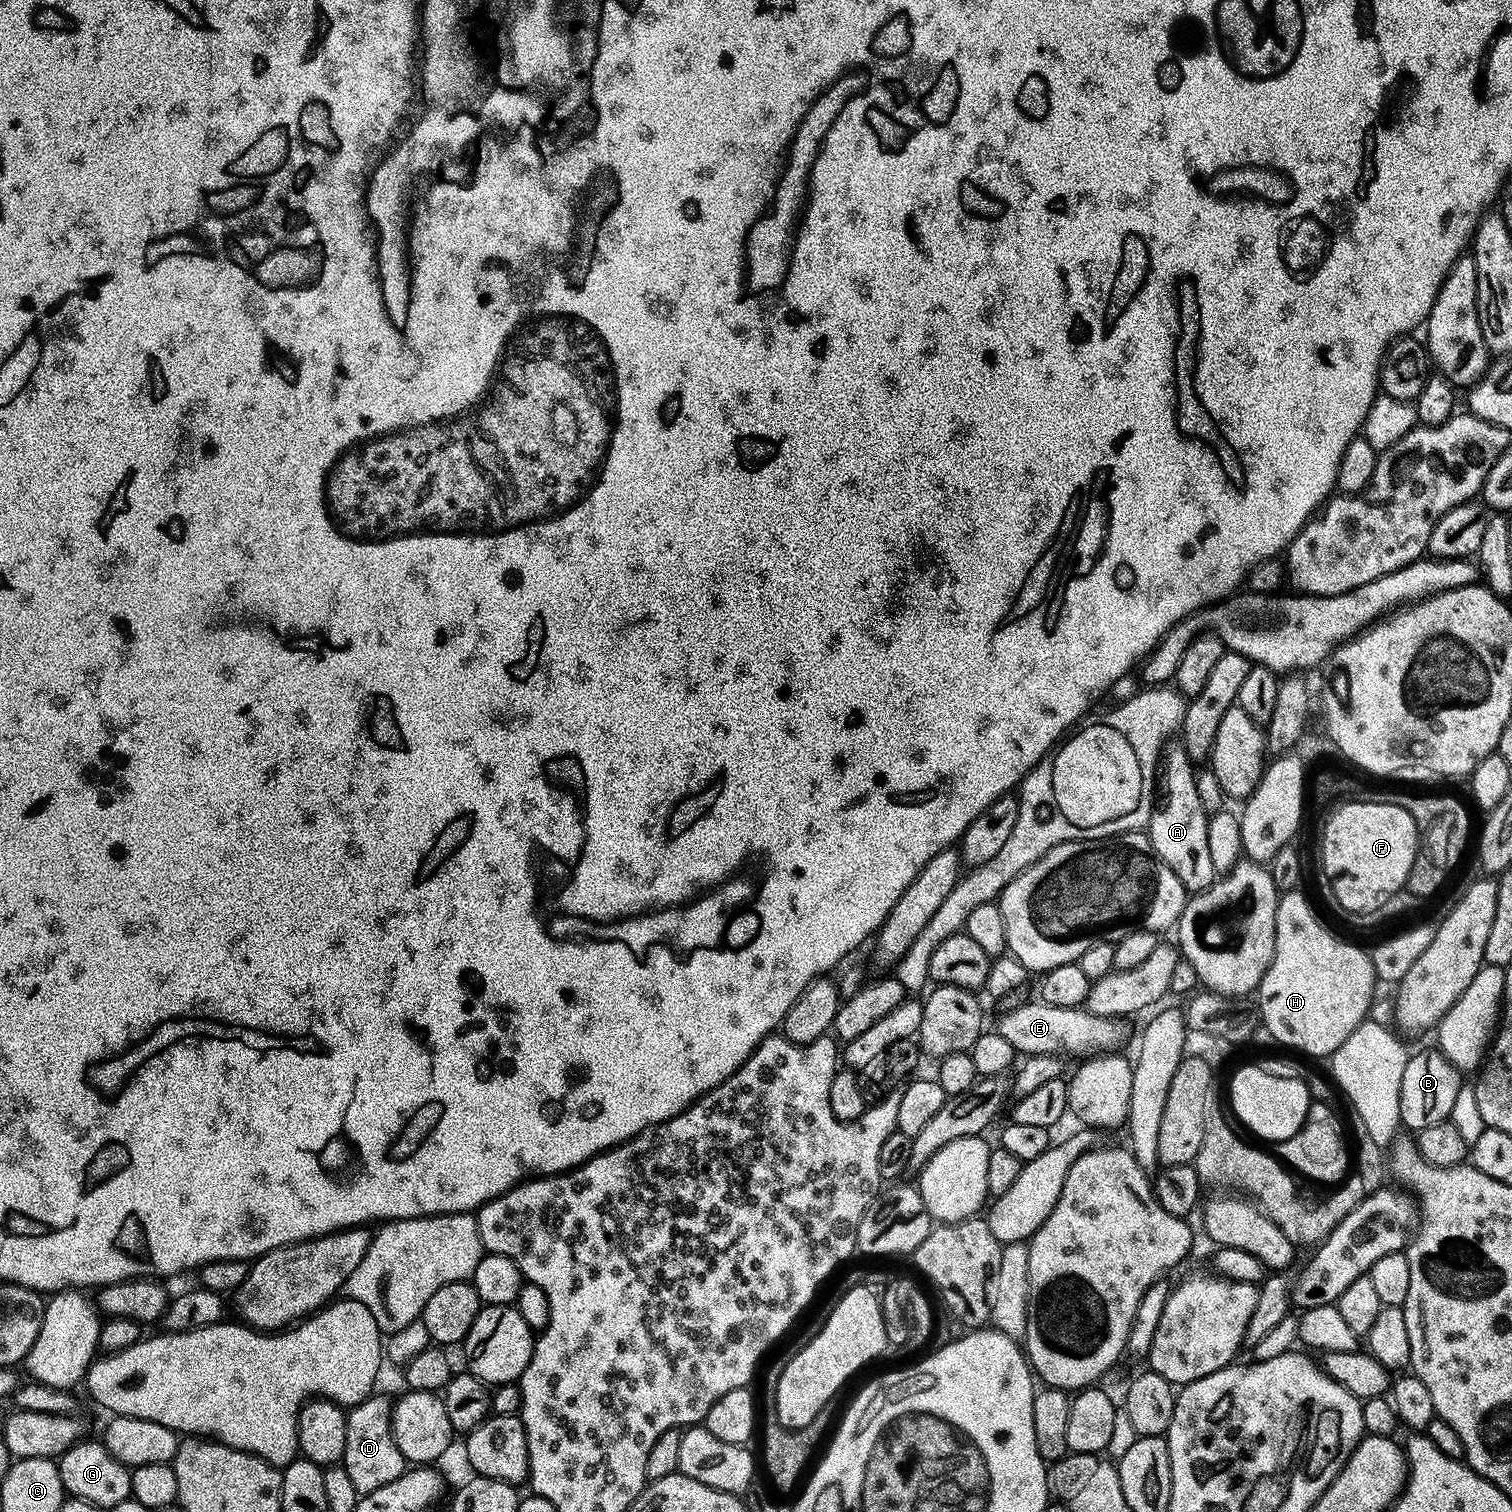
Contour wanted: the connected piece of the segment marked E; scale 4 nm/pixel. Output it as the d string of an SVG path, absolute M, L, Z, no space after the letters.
M1043 1002L1035 1003L1020 1004L1017 1008L1010 1009L997 1024L994 1024L995 1031L1000 1032L1002 1038L1006 1038L1006 1042L1010 1042L1010 1046L1014 1046L1018 1054L1063 1054L1065 1057L1091 1058L1097 1054L1112 1054L1123 1049L1120 1047L1128 1036L1128 1028L1124 1025L1127 1023L1123 1019L1090 1014L1084 1006L1067 1008L1050 1006Z

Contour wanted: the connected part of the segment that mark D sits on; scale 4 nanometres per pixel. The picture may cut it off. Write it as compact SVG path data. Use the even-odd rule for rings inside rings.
M373 1394L347 1409L346 1450L342 1466L346 1474L350 1474L350 1482L354 1482L354 1490L358 1494L379 1490L406 1470L404 1455L402 1450L398 1450L398 1442L392 1433L392 1406L391 1399Z

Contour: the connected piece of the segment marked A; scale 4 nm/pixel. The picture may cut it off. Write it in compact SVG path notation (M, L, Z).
M1195 771L1159 773L1158 795L1146 831L1158 858L1178 874L1178 882L1182 882L1182 886L1192 894L1206 891L1218 879L1206 843L1208 818L1209 813L1205 812L1198 798Z

